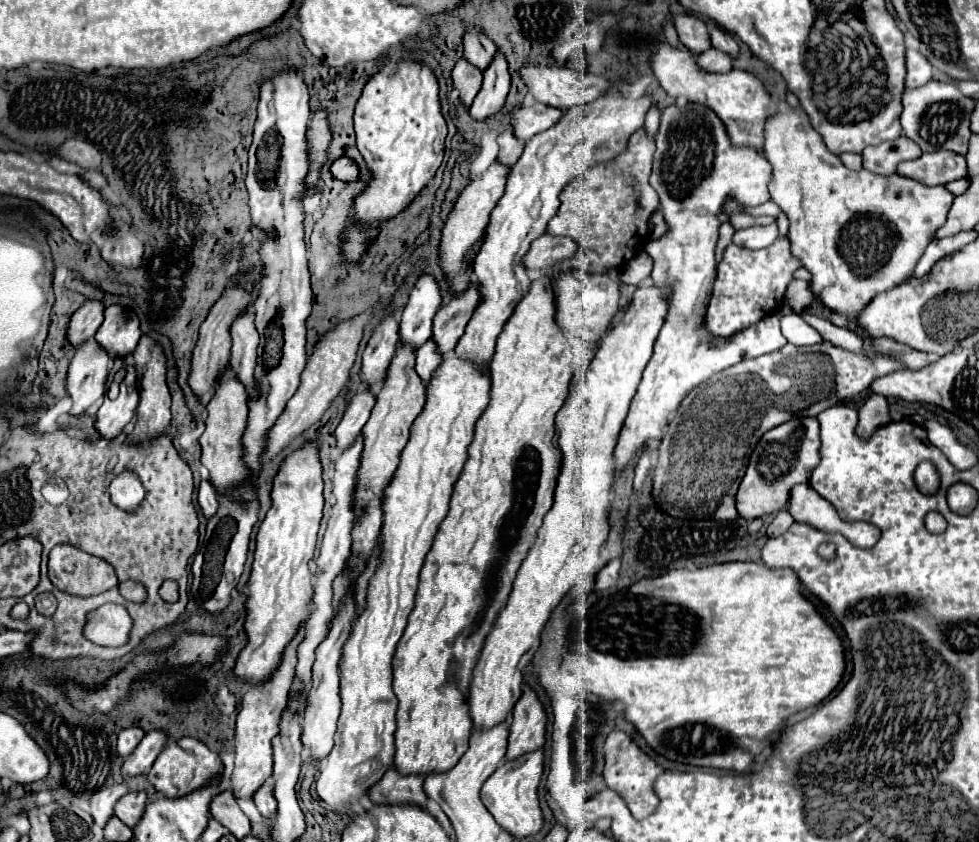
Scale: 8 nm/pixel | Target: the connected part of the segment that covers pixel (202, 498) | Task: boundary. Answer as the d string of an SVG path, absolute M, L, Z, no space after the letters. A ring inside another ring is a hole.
M209 480L201 482L201 488L199 488L199 506L201 506L203 516L207 520L217 512L217 494L215 494L213 486L209 484Z

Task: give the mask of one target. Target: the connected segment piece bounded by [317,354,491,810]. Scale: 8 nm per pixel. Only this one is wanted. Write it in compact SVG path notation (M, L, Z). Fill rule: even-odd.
M455 354L443 358L441 366L431 376L427 390L427 402L423 412L411 426L411 438L407 446L401 450L399 466L391 478L391 482L383 490L383 526L381 526L381 552L375 576L367 586L365 610L353 624L351 636L343 646L339 674L341 674L341 716L337 722L335 744L333 750L321 762L321 774L317 780L317 794L327 804L329 810L341 810L353 800L359 800L361 794L367 794L369 786L373 786L385 770L393 762L395 744L395 710L397 698L391 690L391 658L395 654L395 646L399 642L407 625L407 616L411 614L415 602L415 594L419 582L419 572L423 568L425 556L433 544L433 538L439 530L439 524L445 520L449 510L449 500L453 494L453 484L457 482L463 464L467 460L467 446L473 440L475 422L485 412L489 404L489 372L477 368L475 362L463 360Z

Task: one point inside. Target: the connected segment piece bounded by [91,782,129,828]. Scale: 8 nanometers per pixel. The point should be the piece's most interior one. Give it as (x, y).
(102, 803)

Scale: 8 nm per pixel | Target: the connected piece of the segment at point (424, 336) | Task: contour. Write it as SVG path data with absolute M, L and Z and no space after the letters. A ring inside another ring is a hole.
M423 274L415 288L411 290L411 298L401 314L399 322L399 340L401 344L409 344L413 350L425 344L431 338L433 316L441 306L439 284L433 276Z

